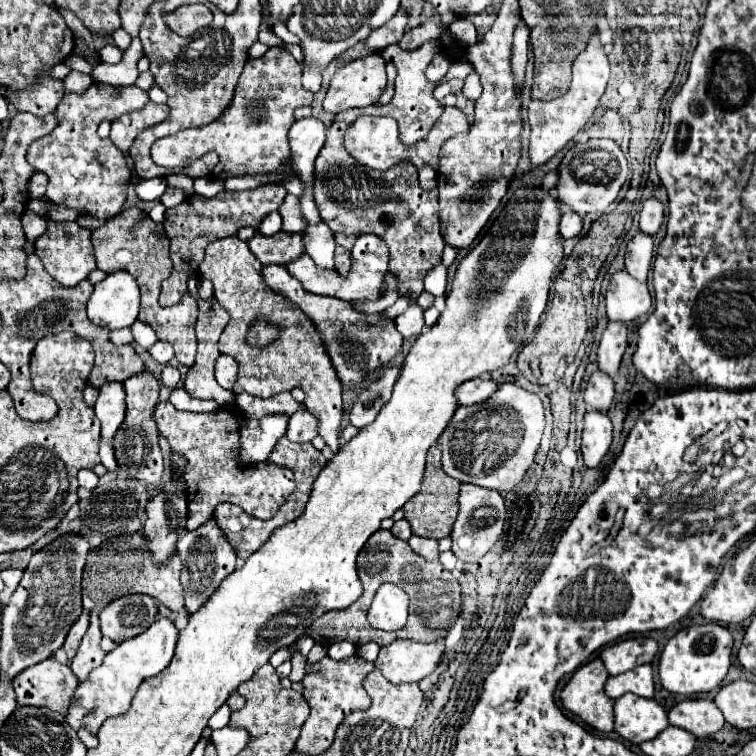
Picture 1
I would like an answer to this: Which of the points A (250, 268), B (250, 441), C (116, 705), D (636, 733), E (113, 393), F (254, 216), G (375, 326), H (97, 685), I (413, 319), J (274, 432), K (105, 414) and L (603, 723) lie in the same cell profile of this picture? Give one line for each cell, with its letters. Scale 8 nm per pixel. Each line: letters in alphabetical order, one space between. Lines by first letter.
A
B J
C H
D
E K
F
G
I
L

